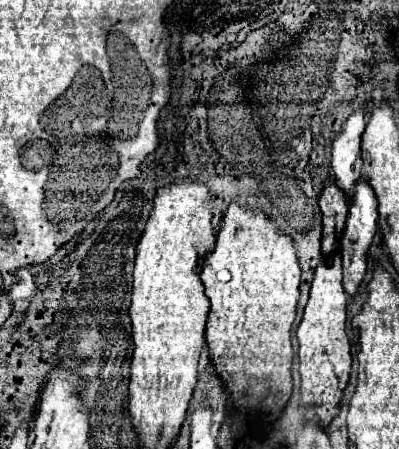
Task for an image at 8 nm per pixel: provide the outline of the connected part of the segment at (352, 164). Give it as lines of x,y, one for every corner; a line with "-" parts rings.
361,111
353,113
345,123
339,137
333,141
333,159
331,169
341,189
347,193
353,189
353,183
361,179
361,135
365,131
365,115

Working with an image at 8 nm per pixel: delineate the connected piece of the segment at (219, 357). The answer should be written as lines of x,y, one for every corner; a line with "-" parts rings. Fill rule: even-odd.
233,203
227,215
223,217
215,249
205,259
201,279
205,285
205,295
211,301
211,311
207,321
209,361
227,389
229,403
241,409
267,413
273,417
273,421
277,421
293,389
291,325
297,315
299,279
301,279
301,269
295,255
293,239
285,237
279,231
277,223
265,213
247,211
239,203

